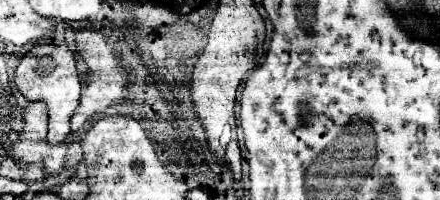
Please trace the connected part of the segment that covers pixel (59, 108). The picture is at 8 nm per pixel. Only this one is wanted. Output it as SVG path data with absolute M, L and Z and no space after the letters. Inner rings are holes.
M34 44L16 68L16 86L28 100L42 100L48 106L48 142L62 142L70 134L70 118L80 104L86 72L78 74L78 52L56 44Z

